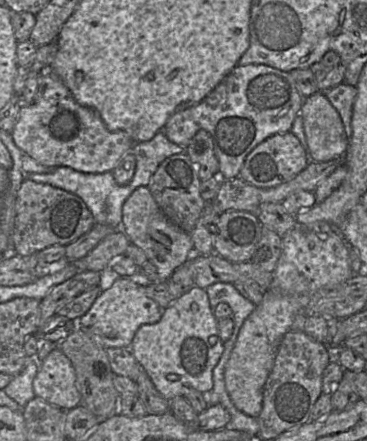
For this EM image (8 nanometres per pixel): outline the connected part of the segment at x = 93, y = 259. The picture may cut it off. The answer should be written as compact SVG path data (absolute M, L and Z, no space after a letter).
M114 230L102 239L85 257L69 261L79 270L96 271L106 274L115 256L125 255L130 241L122 230Z

